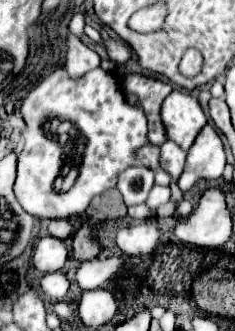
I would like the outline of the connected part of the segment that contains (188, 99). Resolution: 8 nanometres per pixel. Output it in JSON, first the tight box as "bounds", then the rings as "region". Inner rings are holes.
{"bounds":[160,90,208,150],"region":[[[172,90],[170,96],[166,96],[160,116],[166,128],[166,138],[174,140],[182,150],[188,150],[202,126],[208,124],[198,100],[182,90]]]}

